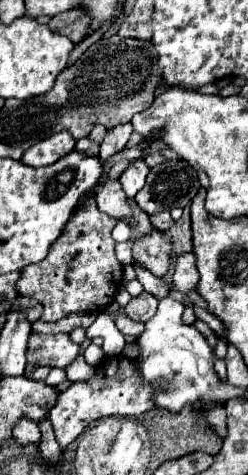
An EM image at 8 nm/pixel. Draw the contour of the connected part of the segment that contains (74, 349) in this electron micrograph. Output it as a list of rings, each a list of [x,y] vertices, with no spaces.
[[[31,334],[27,346],[27,362],[37,366],[59,366],[67,368],[79,356],[79,346],[69,334]]]

